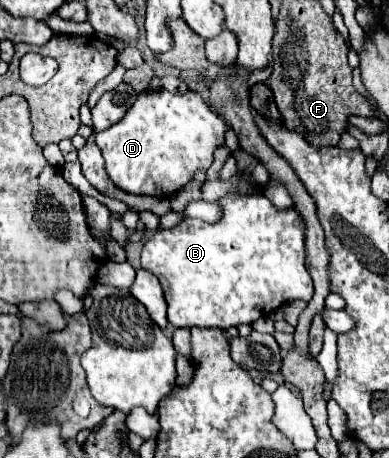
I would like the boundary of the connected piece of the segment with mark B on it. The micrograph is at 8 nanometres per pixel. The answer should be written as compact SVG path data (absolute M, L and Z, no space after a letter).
M228 194L220 200L224 216L216 224L188 218L176 228L158 230L142 248L142 268L158 276L168 304L168 322L176 328L216 326L230 328L252 324L256 318L268 316L290 300L312 298L312 278L304 266L304 224L294 208L278 212L266 196L260 194Z

